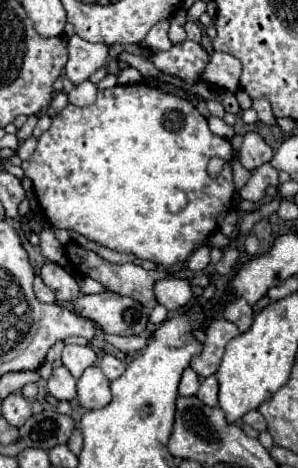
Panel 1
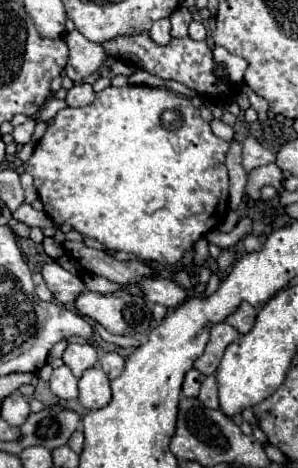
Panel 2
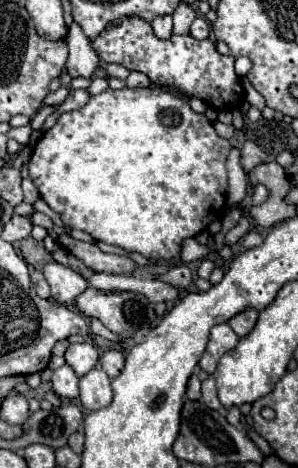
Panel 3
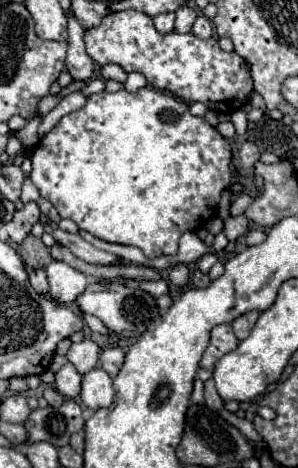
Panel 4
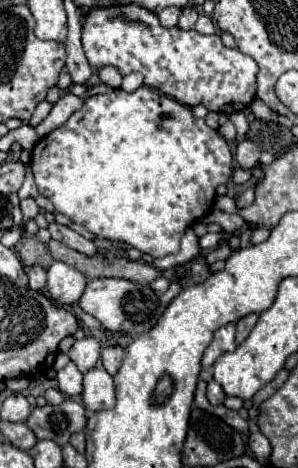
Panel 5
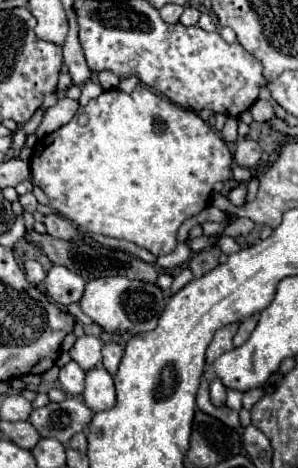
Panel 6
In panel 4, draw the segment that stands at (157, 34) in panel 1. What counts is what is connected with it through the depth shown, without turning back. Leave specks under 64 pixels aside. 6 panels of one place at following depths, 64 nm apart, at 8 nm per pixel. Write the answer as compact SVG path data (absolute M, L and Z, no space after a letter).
M164 12L164 14L158 14L154 18L154 24L160 32L172 32L174 30L174 20L176 20L174 12Z

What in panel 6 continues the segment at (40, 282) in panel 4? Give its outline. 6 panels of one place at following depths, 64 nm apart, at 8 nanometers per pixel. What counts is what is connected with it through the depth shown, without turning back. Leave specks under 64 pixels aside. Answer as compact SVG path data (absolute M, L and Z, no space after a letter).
M36 260L24 262L24 270L26 270L26 276L28 276L28 282L30 284L40 284L44 280L44 276L46 276L44 268Z

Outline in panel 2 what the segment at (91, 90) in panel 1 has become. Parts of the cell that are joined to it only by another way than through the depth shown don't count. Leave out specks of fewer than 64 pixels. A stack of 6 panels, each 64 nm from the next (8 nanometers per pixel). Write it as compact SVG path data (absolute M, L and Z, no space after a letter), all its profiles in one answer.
M80 84L68 90L68 98L66 98L66 106L72 108L80 108L80 106L88 106L92 100L96 98L94 90L90 84Z

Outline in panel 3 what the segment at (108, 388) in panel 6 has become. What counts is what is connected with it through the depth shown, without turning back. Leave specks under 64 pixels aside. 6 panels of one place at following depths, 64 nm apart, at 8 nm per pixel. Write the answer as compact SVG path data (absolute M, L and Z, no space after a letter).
M92 368L80 378L80 402L88 410L100 410L112 402L110 378L102 368Z

